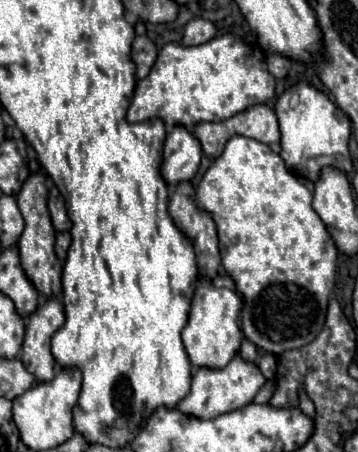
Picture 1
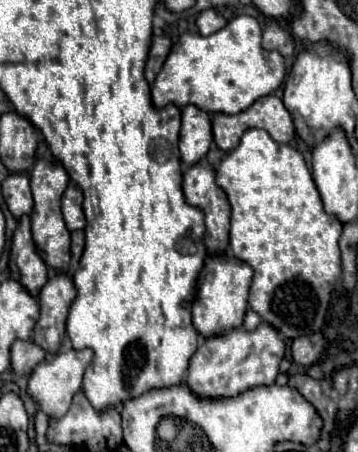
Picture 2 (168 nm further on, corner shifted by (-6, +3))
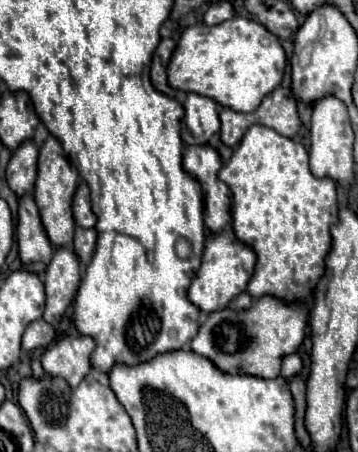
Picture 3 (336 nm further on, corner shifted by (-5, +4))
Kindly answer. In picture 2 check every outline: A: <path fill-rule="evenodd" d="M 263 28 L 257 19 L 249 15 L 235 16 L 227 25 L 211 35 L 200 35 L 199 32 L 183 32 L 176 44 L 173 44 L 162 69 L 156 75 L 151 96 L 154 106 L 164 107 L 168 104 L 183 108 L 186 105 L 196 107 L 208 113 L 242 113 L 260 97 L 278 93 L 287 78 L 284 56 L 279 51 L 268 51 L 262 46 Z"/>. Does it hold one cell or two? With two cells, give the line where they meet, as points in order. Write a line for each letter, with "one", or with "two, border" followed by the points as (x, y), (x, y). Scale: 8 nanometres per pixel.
A: one

